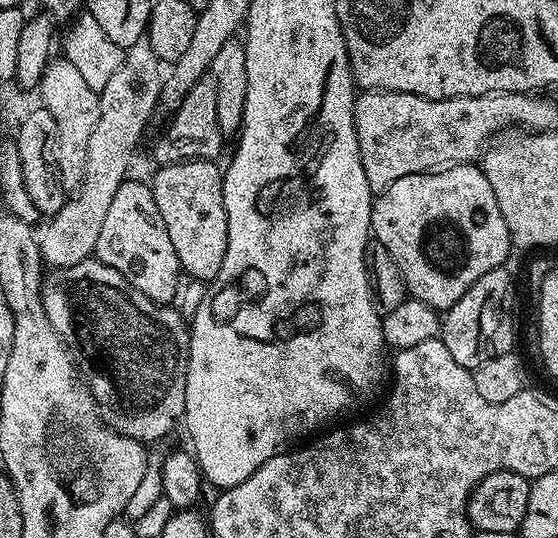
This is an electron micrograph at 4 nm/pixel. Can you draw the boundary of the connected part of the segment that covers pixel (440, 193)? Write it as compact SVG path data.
M475 163L397 179L397 183L374 198L371 231L374 240L380 241L385 251L393 255L397 267L401 267L408 294L436 311L453 307L453 303L457 303L457 299L461 299L461 295L465 295L465 291L469 291L485 271L500 268L506 262L503 260L513 253L509 227L505 227L501 207L497 207L497 195L493 195L489 179L485 179L482 168Z

